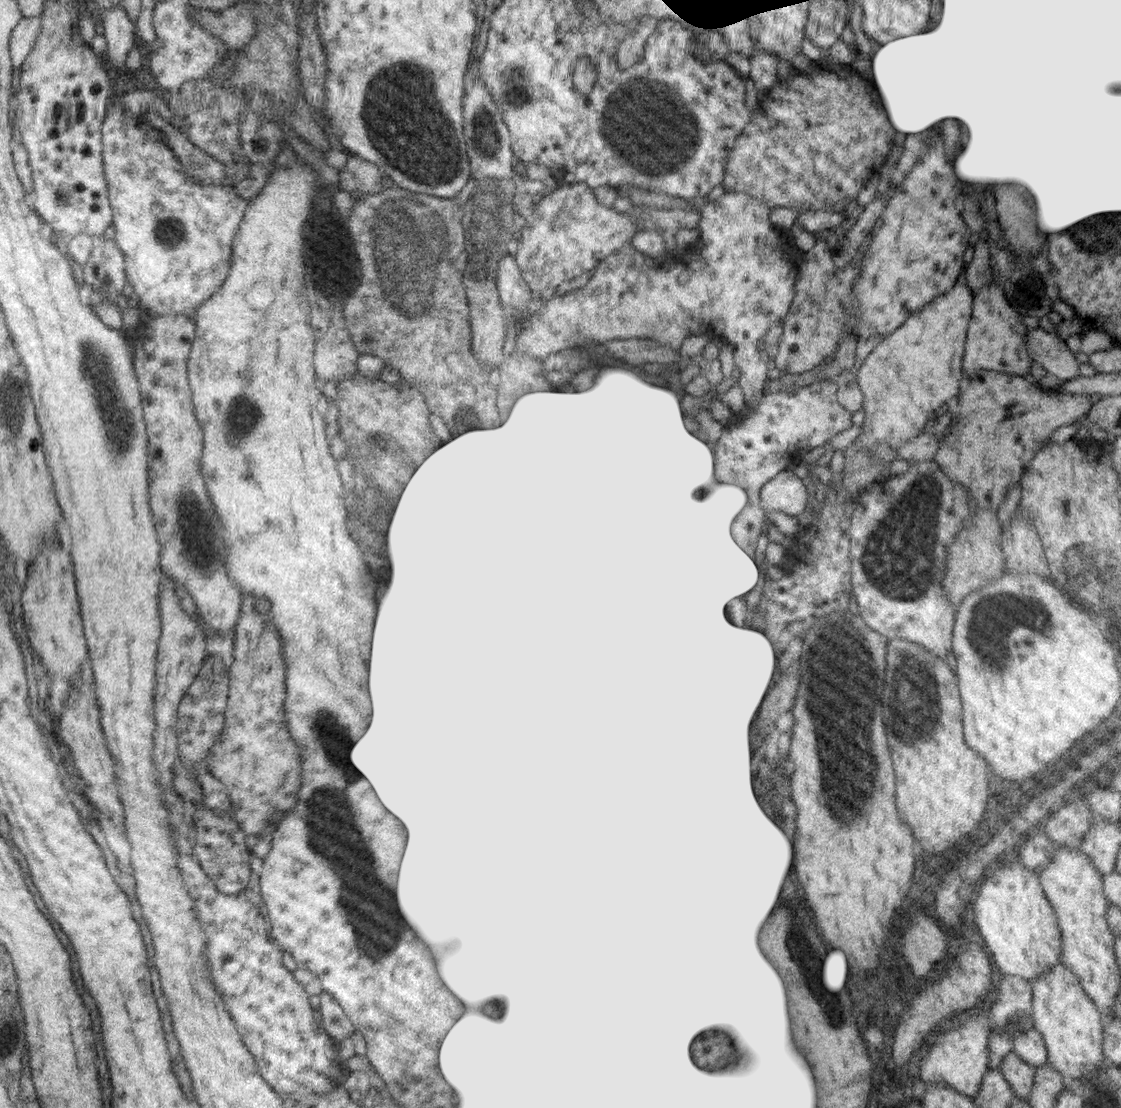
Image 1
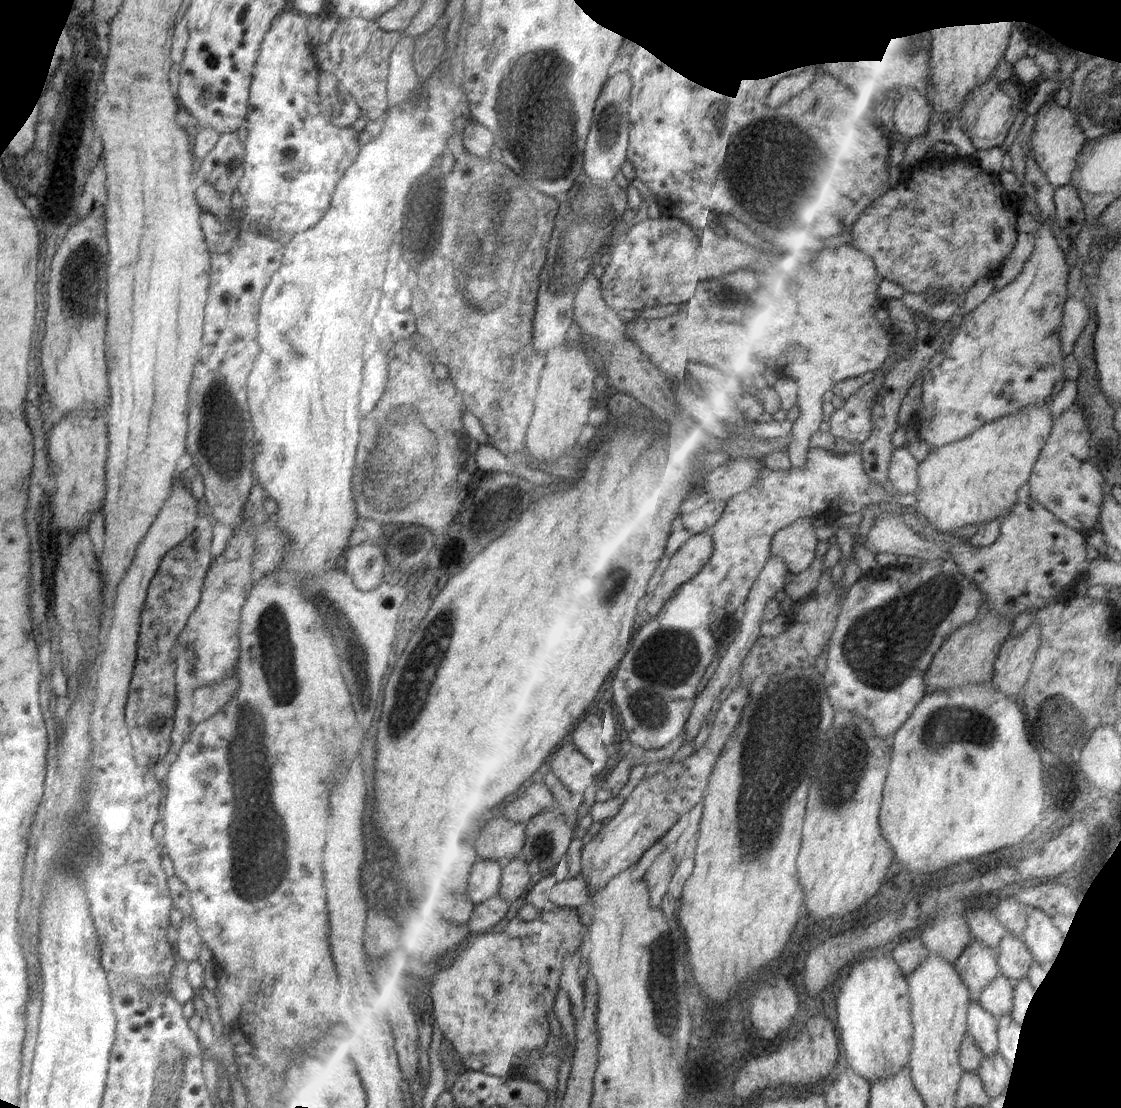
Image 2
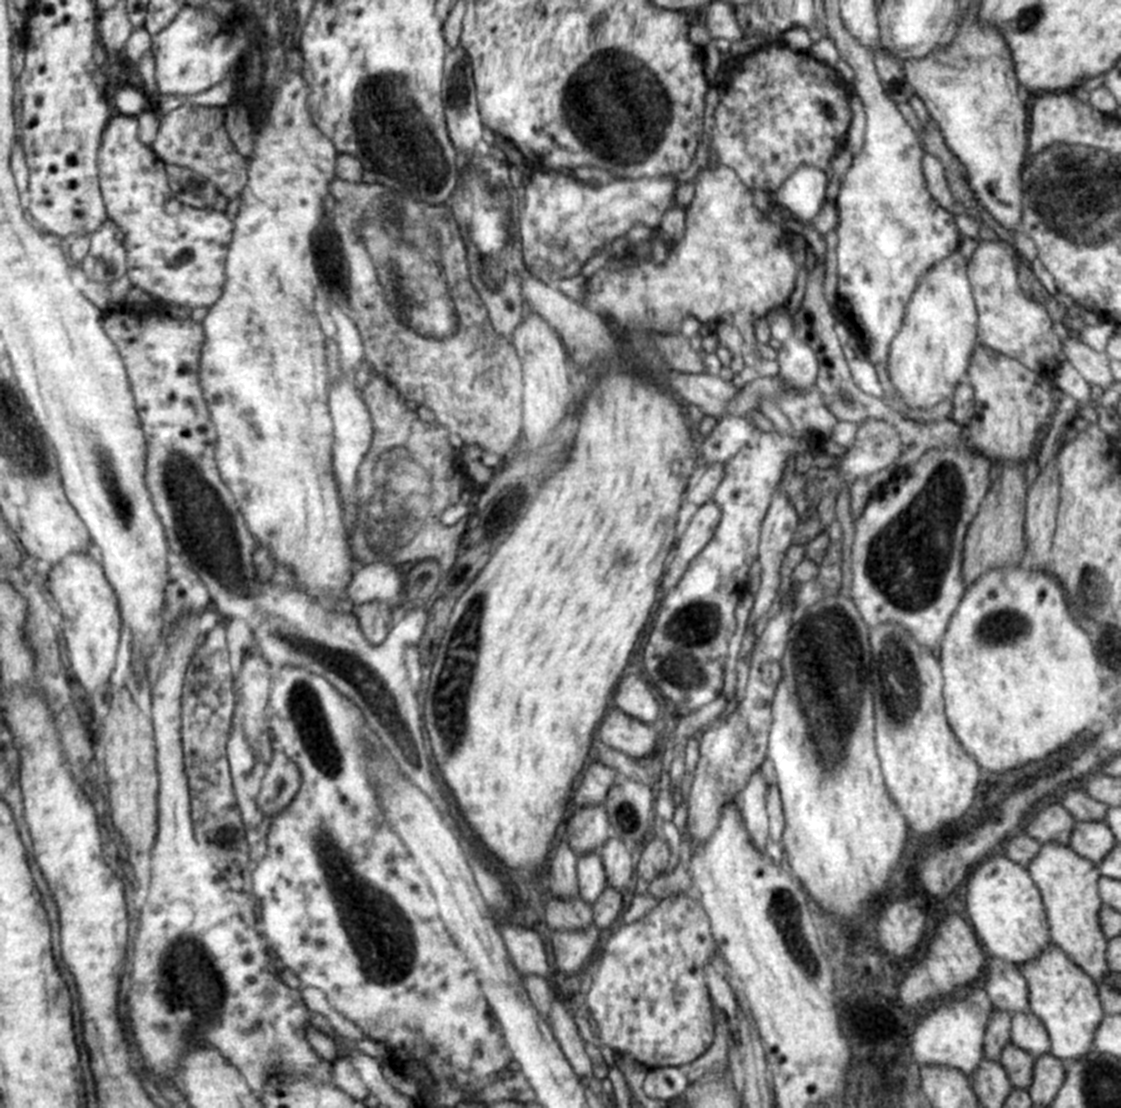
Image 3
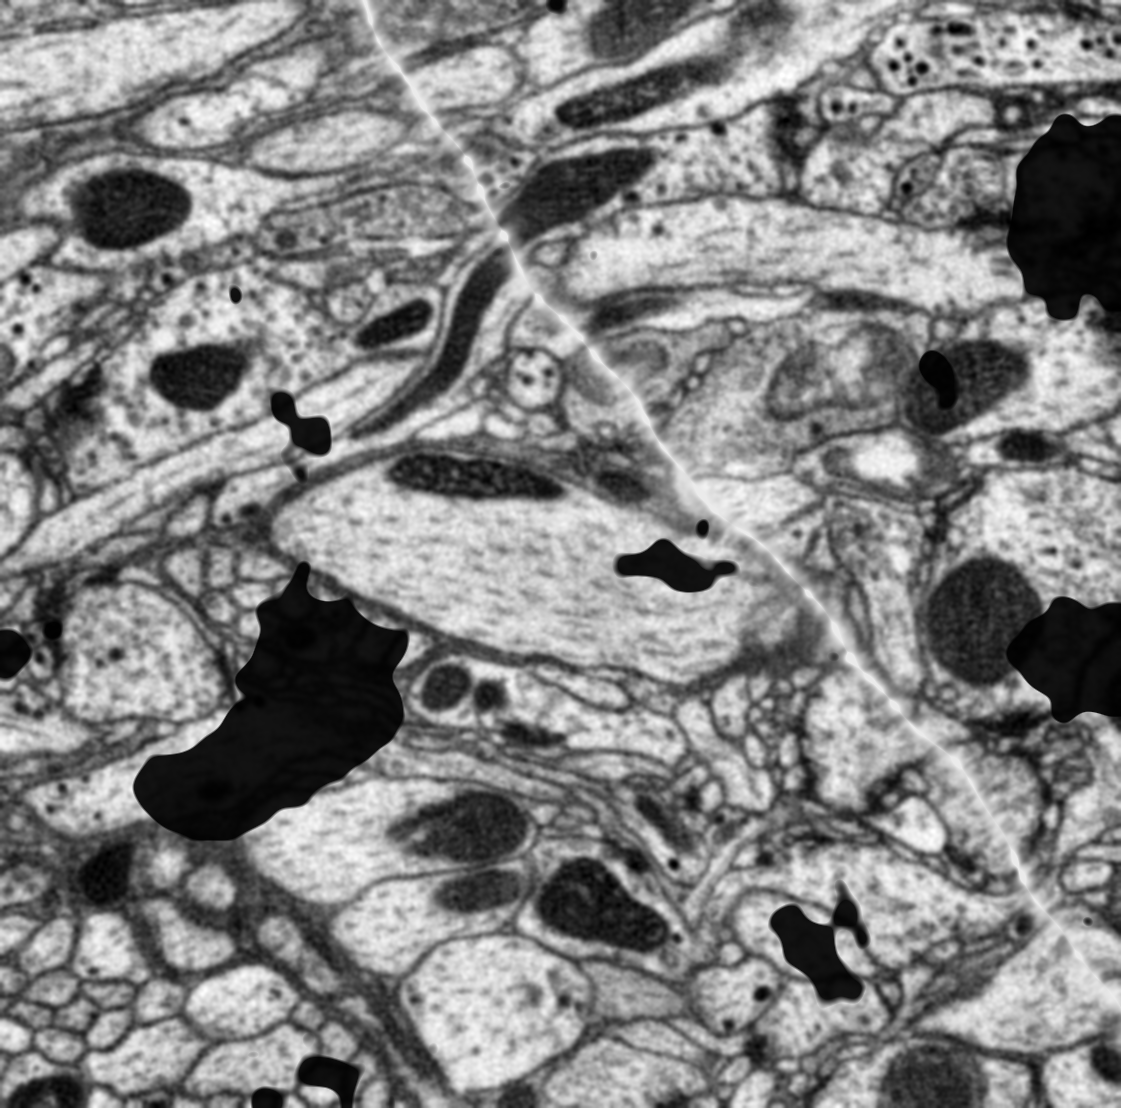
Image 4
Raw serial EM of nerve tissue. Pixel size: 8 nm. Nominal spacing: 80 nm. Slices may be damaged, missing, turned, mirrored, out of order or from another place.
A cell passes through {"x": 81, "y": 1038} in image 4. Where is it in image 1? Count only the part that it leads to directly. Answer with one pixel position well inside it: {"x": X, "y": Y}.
{"x": 1049, "y": 1083}

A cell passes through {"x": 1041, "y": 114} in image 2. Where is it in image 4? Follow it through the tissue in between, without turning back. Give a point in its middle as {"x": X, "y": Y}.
{"x": 1078, "y": 877}

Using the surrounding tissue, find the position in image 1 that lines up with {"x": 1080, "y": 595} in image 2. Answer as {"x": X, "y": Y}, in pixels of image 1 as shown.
{"x": 1048, "y": 439}

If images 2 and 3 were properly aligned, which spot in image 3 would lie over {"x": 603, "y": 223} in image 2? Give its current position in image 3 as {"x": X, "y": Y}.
{"x": 495, "y": 205}

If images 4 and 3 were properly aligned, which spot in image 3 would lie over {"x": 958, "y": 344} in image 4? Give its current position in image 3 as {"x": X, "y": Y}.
{"x": 363, "y": 150}

